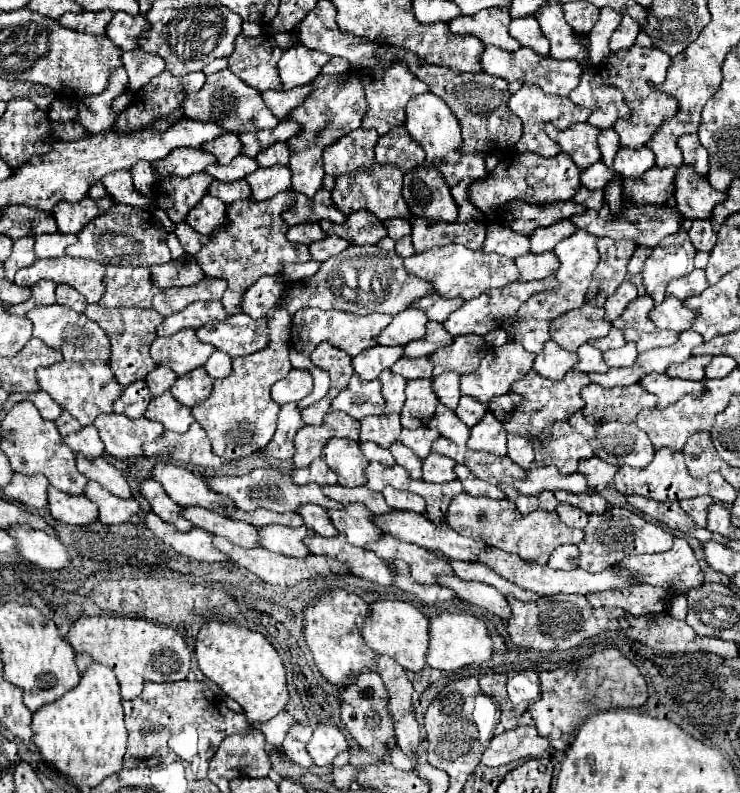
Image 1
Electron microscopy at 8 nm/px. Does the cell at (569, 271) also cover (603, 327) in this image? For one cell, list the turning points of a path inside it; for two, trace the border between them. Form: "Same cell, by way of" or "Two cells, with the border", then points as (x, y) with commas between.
Two cells, with the border (551, 340), (549, 334), (550, 323), (556, 317), (566, 314), (568, 311), (571, 311), (572, 309), (581, 307), (582, 305), (584, 305), (585, 302)

